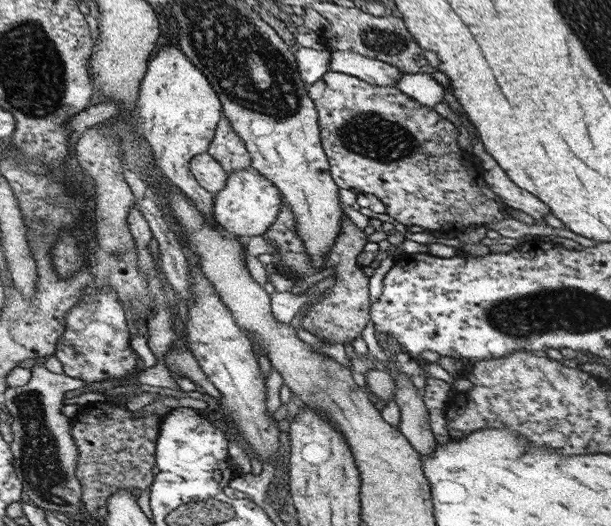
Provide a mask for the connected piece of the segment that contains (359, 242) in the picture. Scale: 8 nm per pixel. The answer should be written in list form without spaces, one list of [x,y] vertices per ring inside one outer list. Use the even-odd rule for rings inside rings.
[[[343,214],[341,218],[341,226],[339,226],[339,234],[333,242],[333,246],[329,246],[329,252],[325,254],[323,260],[323,269],[334,268],[334,283],[327,288],[309,298],[304,305],[308,305],[307,312],[302,317],[301,325],[308,333],[317,336],[321,341],[328,343],[348,343],[360,337],[367,322],[369,321],[369,300],[367,298],[367,283],[369,278],[365,276],[361,268],[357,266],[357,255],[363,251],[362,248],[367,244],[367,235],[363,230],[359,230],[346,216]]]

